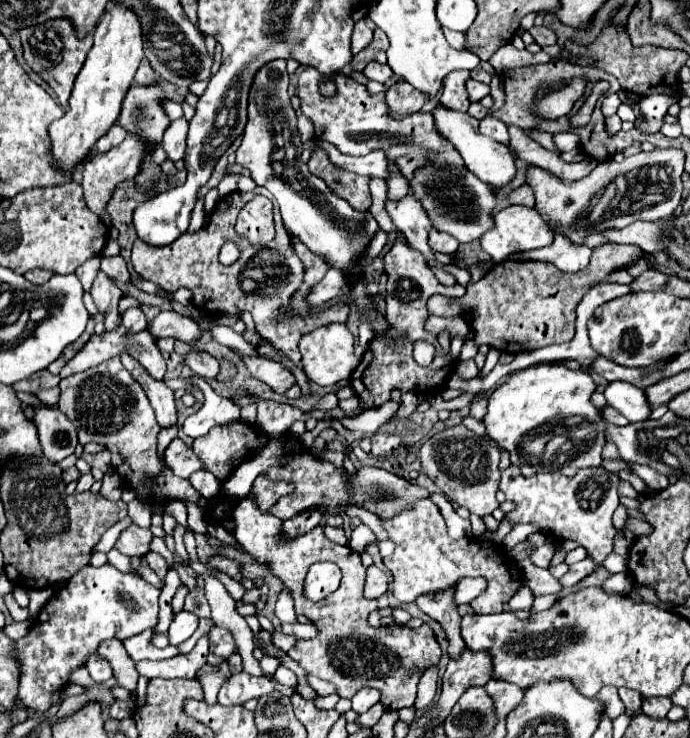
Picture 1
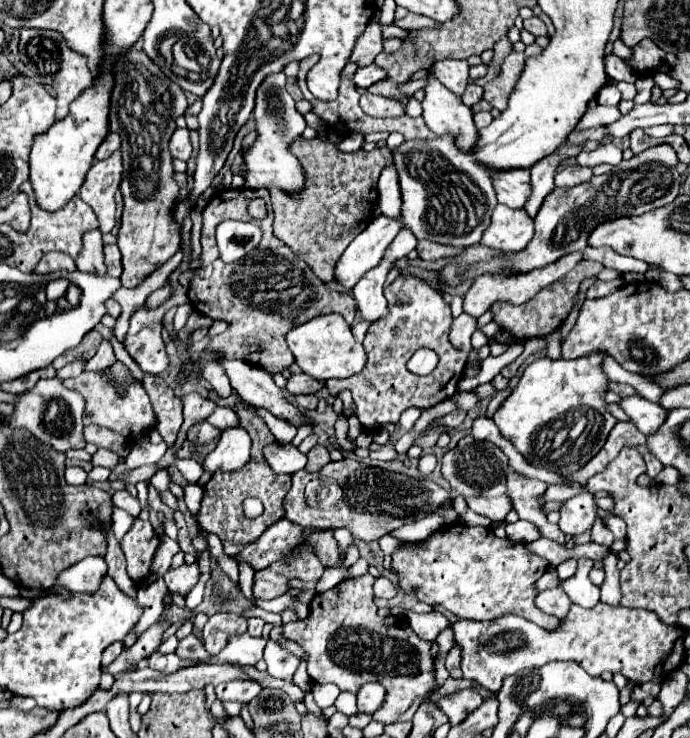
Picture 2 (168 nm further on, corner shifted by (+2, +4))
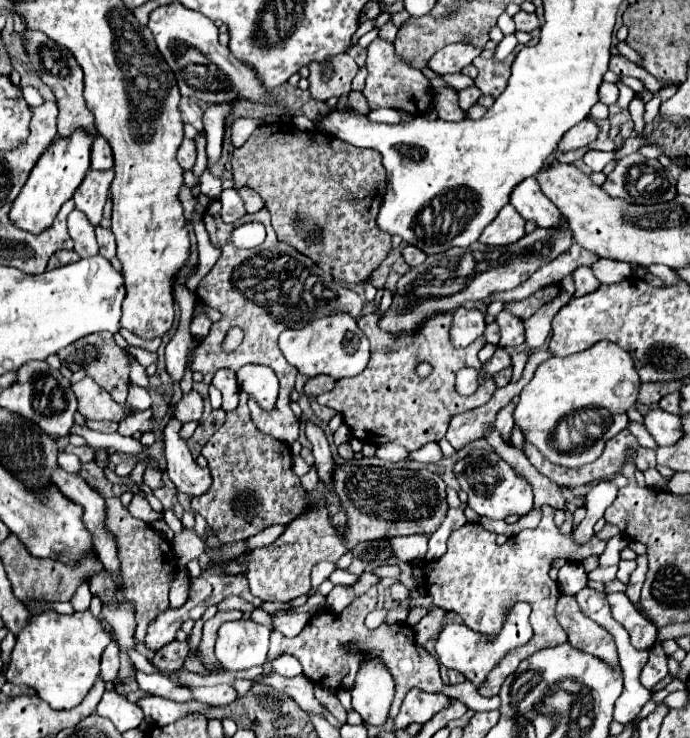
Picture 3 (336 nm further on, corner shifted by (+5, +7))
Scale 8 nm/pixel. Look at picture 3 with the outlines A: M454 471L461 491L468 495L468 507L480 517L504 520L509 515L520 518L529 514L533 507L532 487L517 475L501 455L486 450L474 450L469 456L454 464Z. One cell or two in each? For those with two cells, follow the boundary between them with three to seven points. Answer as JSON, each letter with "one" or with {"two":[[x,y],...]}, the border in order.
{"A":"one"}

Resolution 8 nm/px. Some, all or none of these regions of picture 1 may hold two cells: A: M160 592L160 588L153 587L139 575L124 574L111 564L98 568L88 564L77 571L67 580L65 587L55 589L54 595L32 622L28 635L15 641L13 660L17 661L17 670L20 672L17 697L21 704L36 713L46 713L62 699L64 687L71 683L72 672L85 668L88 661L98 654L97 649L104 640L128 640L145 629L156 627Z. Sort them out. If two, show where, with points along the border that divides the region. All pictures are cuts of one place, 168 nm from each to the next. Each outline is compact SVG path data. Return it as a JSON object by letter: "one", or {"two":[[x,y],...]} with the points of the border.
{"A":"one"}

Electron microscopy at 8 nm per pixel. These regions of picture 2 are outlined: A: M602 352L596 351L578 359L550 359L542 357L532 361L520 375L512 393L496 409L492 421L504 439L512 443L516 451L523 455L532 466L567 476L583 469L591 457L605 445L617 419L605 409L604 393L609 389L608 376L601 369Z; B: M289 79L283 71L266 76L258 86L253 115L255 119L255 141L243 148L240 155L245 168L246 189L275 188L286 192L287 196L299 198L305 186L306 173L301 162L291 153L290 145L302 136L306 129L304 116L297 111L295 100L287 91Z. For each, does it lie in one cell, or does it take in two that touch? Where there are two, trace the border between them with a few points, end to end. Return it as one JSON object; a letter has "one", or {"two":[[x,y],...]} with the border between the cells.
{"A":"one","B":"one"}

